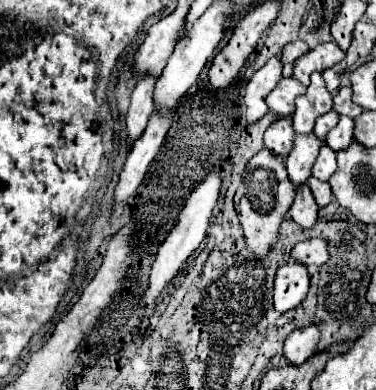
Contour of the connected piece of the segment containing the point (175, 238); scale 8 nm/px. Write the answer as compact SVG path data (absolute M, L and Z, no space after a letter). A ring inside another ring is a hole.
M210 172L210 174L202 180L202 184L198 184L198 186L190 192L190 196L186 198L186 202L184 202L184 206L182 206L182 210L180 210L180 214L178 214L178 218L176 218L174 228L170 230L170 234L166 236L166 240L158 246L154 264L152 264L152 268L150 268L148 286L146 286L146 290L144 290L144 294L142 294L142 300L140 300L140 304L142 304L144 308L150 306L150 302L154 302L154 300L160 296L160 292L170 284L170 280L174 280L174 276L184 268L186 260L196 252L196 248L198 248L200 242L204 240L206 230L208 230L208 226L210 226L212 212L214 212L214 208L216 208L216 204L218 204L218 198L220 198L220 188L222 188L222 178L220 178L220 174L218 174L218 172Z

